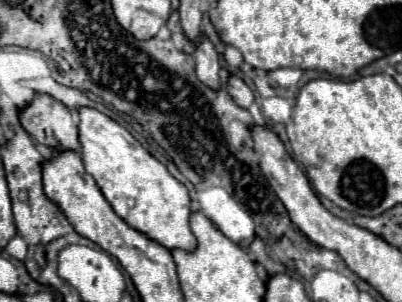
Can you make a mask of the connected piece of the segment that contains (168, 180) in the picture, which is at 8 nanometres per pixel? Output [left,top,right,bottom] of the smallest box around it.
[78,107,196,251]

